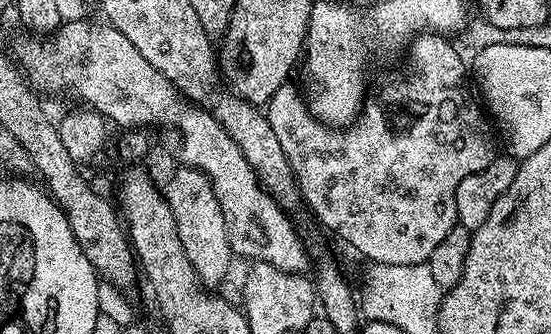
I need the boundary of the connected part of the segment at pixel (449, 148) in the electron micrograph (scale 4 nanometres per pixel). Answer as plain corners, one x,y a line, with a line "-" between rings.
423,33
417,36
417,38
415,38
408,47
408,52
410,51
410,72
408,72
407,75
403,77
403,79
398,79
395,81
395,83
388,84
387,87
384,88
383,91
375,97
375,99
367,98
365,100
364,106
361,108
358,117
354,119
354,121
350,123
349,126
347,126
345,129
335,129
327,124
320,122
319,119
315,119
314,116
310,114
310,108
305,98
303,98
303,96
300,94
299,88
297,91
297,89
293,87
293,82
290,81
287,81
287,83
285,83
285,85
280,89
276,89
276,93
274,96
272,96
272,98
270,98
269,103
265,104
264,114
266,116
266,120
272,125
272,133
276,133
276,138
279,139
280,146
283,147
284,153
288,157
288,161
292,165
294,176
300,185
300,193
302,194
303,204
305,204
305,206
308,208
308,211
310,207
311,213
314,214
315,217
318,218
319,221
322,222
328,230
335,231
335,233
338,234
344,242
351,243
351,245
354,246
355,249
358,250
364,258
366,258
366,261
369,261
370,263
387,263
388,265
416,265
417,263
424,263
426,260
430,259
432,257
432,249
436,249
436,245
440,245
440,241
444,241
444,237
448,237
448,233
452,233
452,229
458,223
458,214
456,213
456,185
460,185
460,181
464,181
464,177
472,177
472,173
480,173
480,169
487,167
487,165
489,165
489,163
491,163
496,157
496,151
494,151
494,139
496,143
495,132
492,130
491,124
488,122
483,108
479,106
477,102
474,104
473,101
470,100
470,91
468,88
466,88
466,75
468,71
467,64
466,67
464,64
462,64
462,59
460,56
458,56
457,49
454,48
453,45
450,44
446,39
449,38
447,38
447,36
442,33

